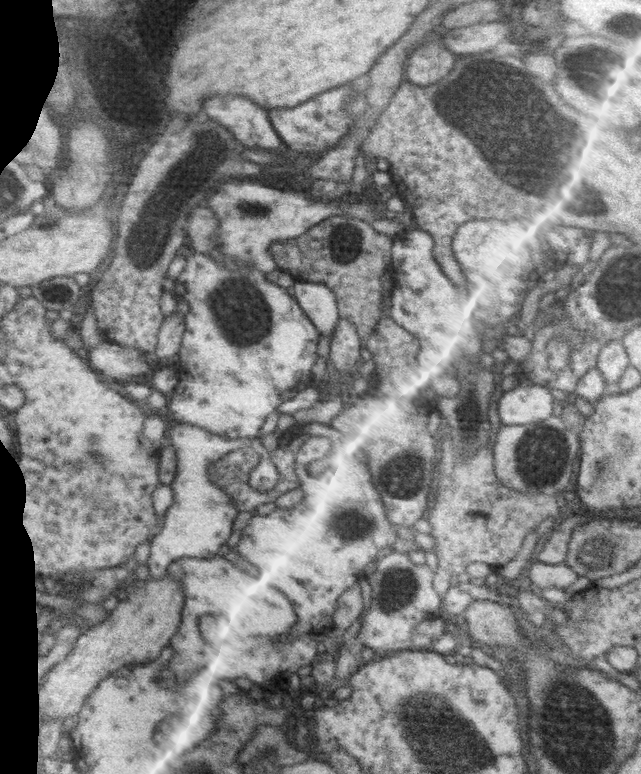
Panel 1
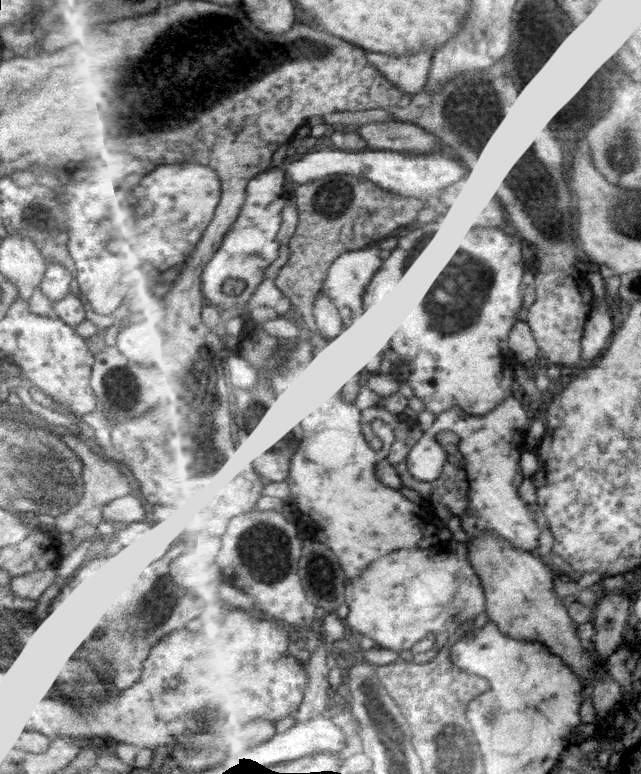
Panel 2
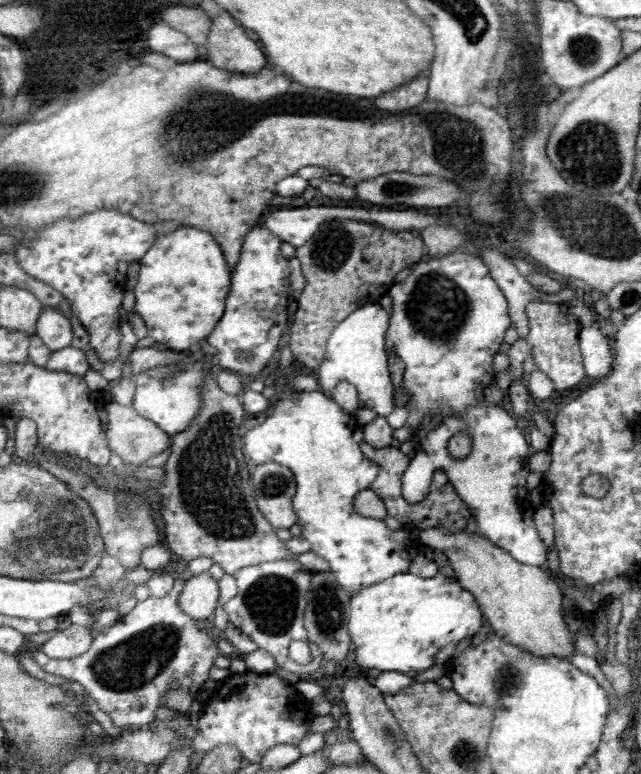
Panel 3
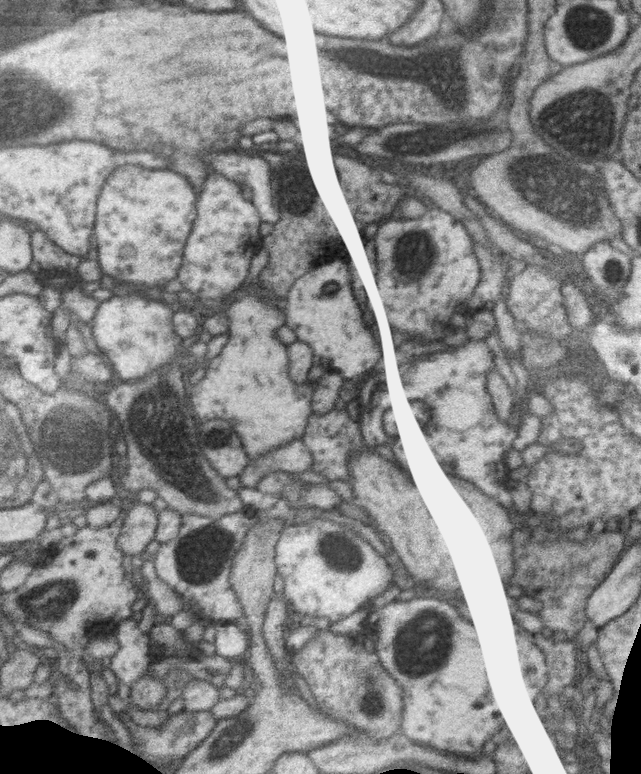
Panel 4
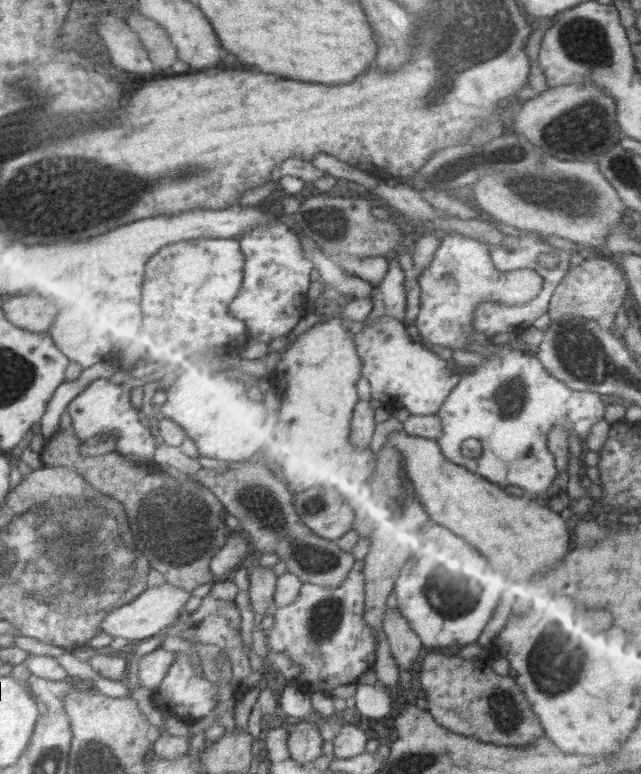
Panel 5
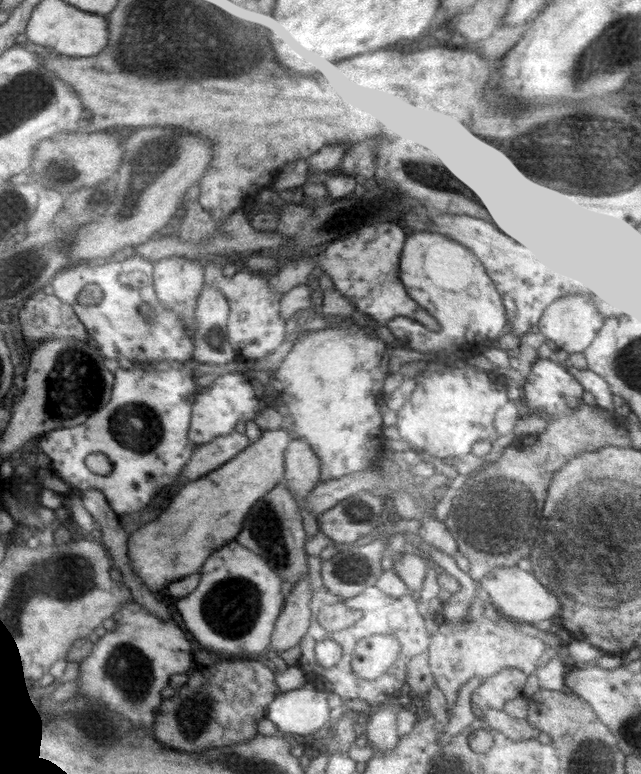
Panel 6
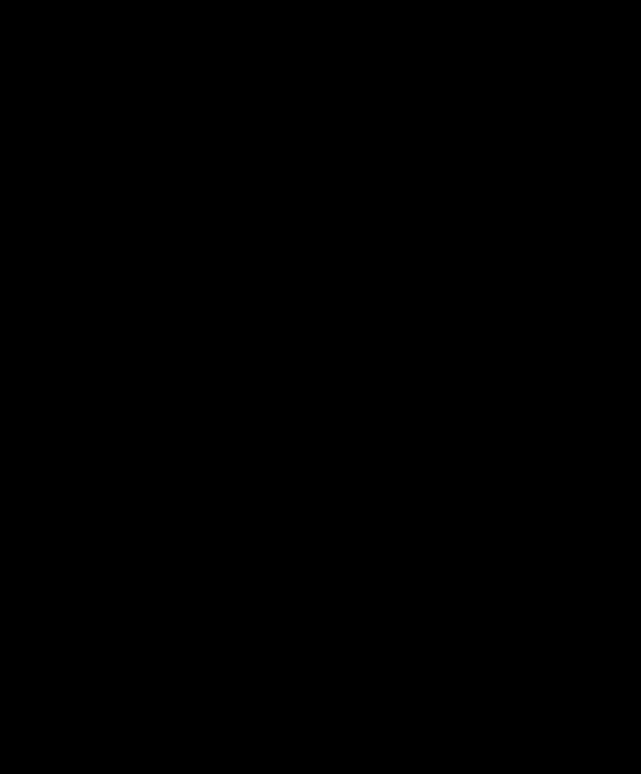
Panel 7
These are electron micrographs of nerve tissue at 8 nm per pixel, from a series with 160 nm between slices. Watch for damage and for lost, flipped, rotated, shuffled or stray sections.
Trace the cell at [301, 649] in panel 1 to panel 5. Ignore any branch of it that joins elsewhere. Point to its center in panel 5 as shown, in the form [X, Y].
[449, 600]

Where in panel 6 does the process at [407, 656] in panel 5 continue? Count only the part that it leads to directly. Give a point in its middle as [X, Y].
[294, 620]

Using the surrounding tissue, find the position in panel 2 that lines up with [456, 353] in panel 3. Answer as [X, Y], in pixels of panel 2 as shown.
[468, 324]

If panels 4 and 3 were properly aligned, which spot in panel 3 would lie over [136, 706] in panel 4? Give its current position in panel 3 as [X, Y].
[223, 762]

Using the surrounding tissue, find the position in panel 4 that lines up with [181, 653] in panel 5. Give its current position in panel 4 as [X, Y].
[55, 564]

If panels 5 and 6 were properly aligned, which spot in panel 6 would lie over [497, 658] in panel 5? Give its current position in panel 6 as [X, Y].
[188, 678]

